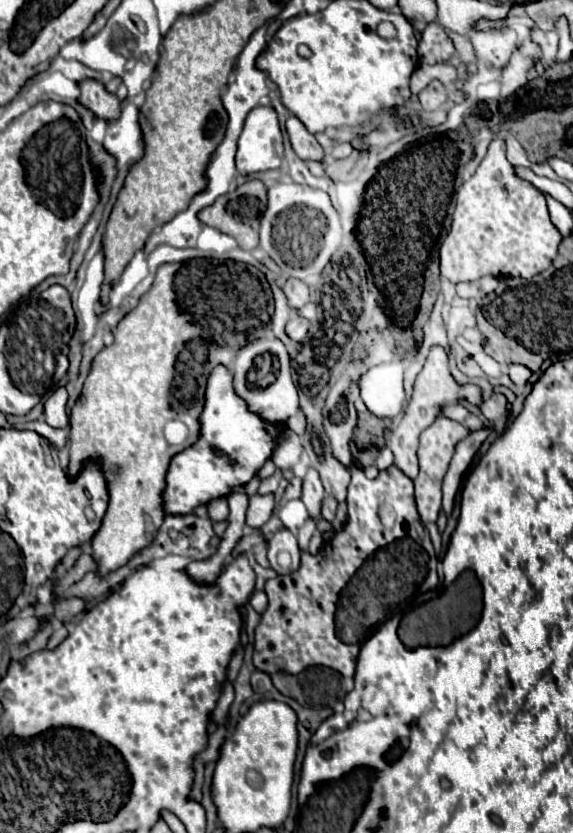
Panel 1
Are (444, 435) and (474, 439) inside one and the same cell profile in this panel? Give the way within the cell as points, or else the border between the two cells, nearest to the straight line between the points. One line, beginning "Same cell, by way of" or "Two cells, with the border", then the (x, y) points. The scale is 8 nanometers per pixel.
Two cells, with the border (442, 511), (442, 485), (445, 474), (454, 456), (455, 446), (470, 431)

